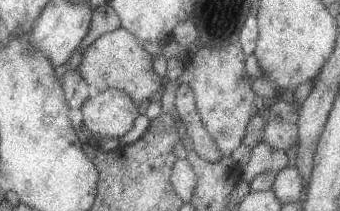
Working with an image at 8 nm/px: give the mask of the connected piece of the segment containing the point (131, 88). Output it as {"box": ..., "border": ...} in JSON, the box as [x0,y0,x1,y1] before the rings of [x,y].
{"box":[78,26,165,105],"border":[[[120,26],[114,31],[102,34],[82,51],[78,70],[84,81],[93,88],[93,92],[99,93],[110,88],[119,89],[134,103],[140,105],[160,89],[165,79],[154,71],[153,55],[148,53],[140,42],[134,34]]]}

